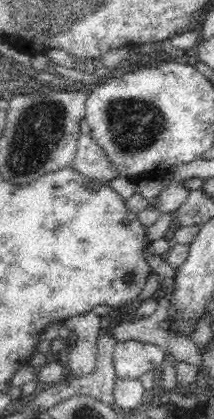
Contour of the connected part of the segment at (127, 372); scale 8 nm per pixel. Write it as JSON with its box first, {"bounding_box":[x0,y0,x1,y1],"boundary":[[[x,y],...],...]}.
{"bounding_box":[113,339,166,379],"boundary":[[[129,339],[117,341],[113,352],[116,377],[138,379],[144,373],[161,367],[166,351],[152,343],[143,343]]]}

